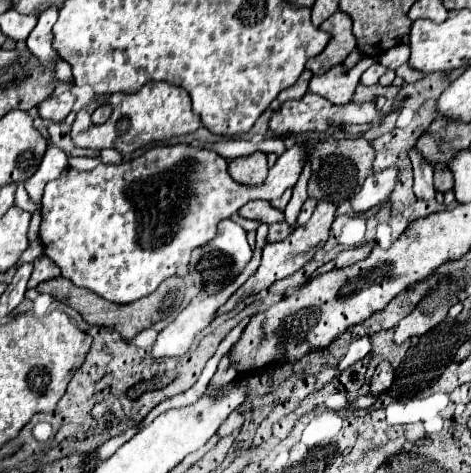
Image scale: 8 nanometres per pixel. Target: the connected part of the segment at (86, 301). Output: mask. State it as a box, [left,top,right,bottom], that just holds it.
[36,275,184,339]

